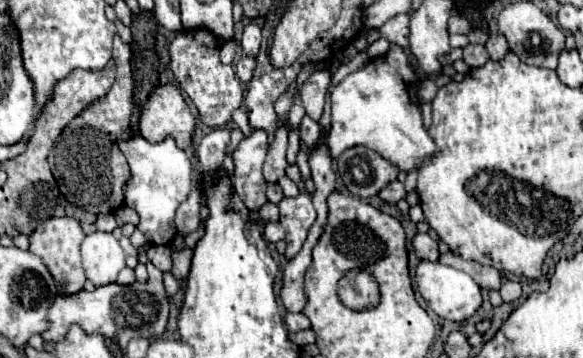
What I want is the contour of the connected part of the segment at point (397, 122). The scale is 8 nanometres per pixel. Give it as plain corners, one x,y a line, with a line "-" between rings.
392,44
384,56
372,58
362,70
348,74
330,96
332,102
332,124
326,138
332,158
338,158
352,146
368,146
396,162
404,172
418,168
422,160
436,152
436,144
422,126
422,114
418,106
418,84
414,68
408,64
406,52

